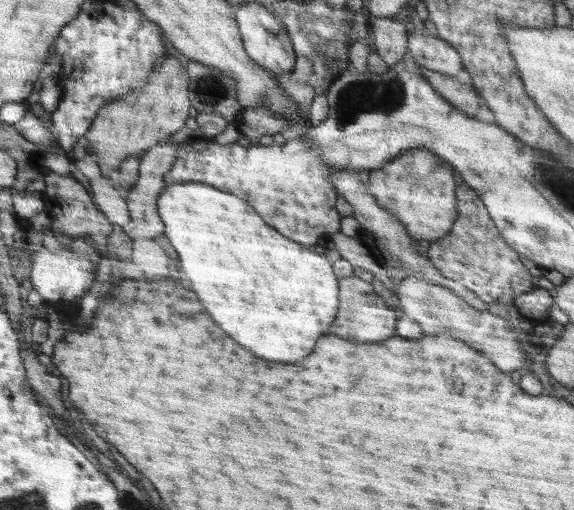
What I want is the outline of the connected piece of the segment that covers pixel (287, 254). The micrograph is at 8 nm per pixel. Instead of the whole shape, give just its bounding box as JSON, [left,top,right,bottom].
[156,182,339,364]

